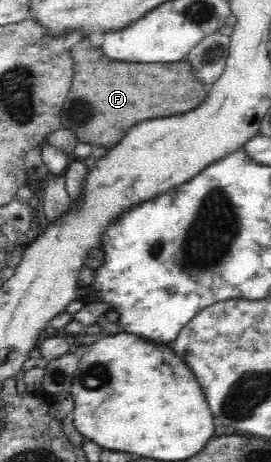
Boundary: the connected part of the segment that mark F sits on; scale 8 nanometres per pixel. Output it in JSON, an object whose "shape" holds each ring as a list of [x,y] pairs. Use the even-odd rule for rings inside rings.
{"shape":[[[88,37],[75,43],[70,48],[70,54],[75,74],[61,108],[61,125],[75,133],[77,142],[101,145],[109,150],[119,144],[137,122],[186,114],[208,96],[208,88],[191,74],[192,68],[186,60],[175,64],[115,62],[101,52],[99,42],[91,45]],[[183,96],[187,100],[183,100]]]}

